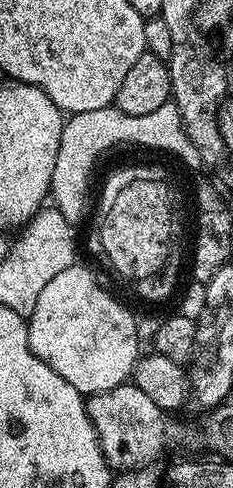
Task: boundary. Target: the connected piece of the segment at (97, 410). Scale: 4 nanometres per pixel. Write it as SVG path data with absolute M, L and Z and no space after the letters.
M132 383L120 385L111 391L92 394L85 402L85 410L89 412L89 418L97 432L101 453L104 455L110 470L113 471L144 469L146 465L160 462L160 457L168 449L175 448L185 437L184 427L173 418L176 416L170 415L164 409L160 409L144 391L139 391L139 387Z

